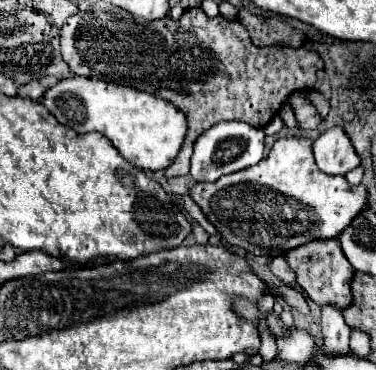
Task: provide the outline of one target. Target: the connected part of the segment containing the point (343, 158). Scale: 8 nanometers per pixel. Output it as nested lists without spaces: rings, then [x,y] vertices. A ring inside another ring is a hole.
[[[328,128],[322,132],[314,144],[314,160],[320,172],[330,176],[346,176],[360,164],[360,158],[354,154],[354,146],[350,146],[346,134],[336,128]]]

